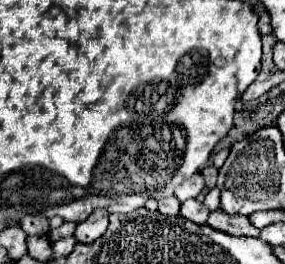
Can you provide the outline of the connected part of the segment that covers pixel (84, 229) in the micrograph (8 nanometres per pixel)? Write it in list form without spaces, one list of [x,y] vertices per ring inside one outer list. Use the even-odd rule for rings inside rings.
[[[94,211],[84,223],[78,223],[76,225],[76,231],[74,231],[74,237],[80,241],[80,243],[92,243],[96,241],[108,227],[108,217],[110,213],[108,211]]]

